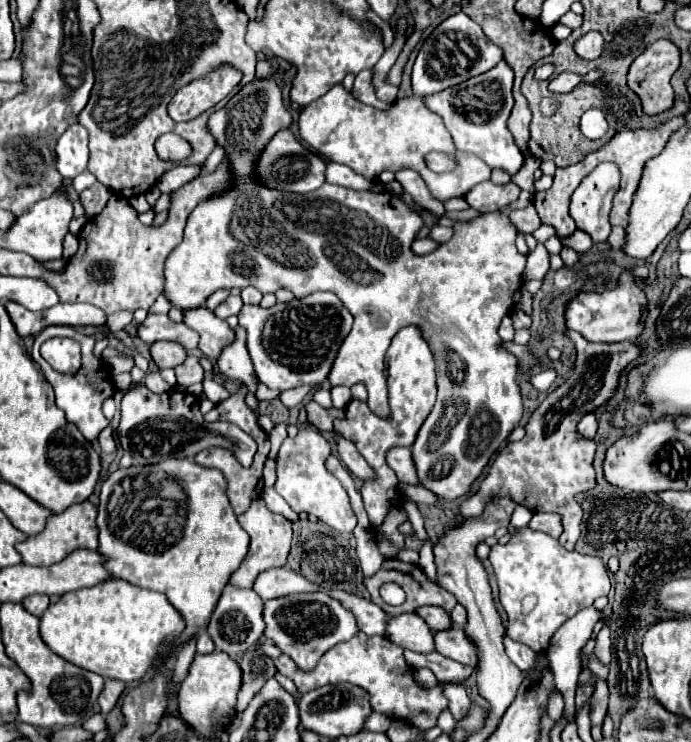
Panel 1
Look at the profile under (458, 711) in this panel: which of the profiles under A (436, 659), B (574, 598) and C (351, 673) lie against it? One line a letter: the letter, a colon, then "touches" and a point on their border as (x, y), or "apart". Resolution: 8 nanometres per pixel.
A: touches (451, 681)
B: apart
C: touches (443, 695)

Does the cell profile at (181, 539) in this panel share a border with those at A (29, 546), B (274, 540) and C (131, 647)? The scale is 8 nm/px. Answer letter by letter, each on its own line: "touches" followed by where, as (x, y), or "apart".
A: touches (98, 528)
B: touches (248, 545)
C: touches (164, 596)

